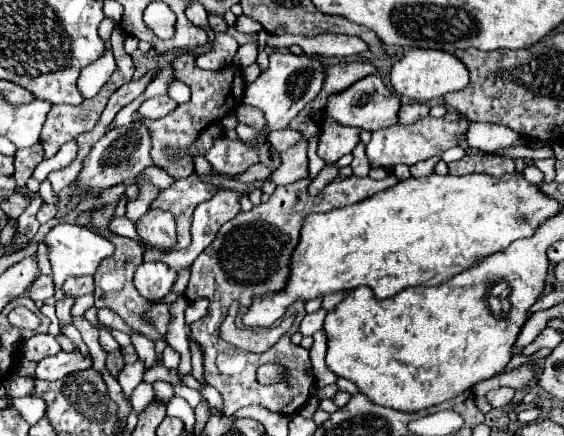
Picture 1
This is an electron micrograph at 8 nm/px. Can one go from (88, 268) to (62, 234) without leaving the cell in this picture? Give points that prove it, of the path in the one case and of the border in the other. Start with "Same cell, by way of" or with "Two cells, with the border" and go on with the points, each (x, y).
Same cell, by way of (74, 250)

